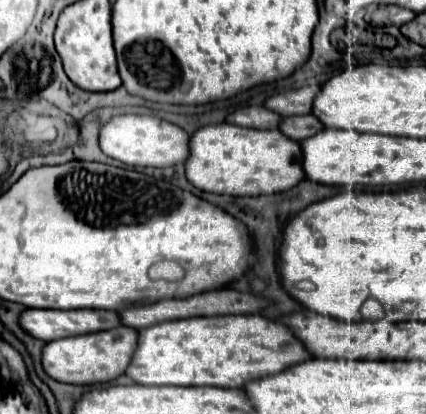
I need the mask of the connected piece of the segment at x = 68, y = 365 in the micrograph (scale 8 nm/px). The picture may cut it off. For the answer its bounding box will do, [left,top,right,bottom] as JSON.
[42,327,138,383]

